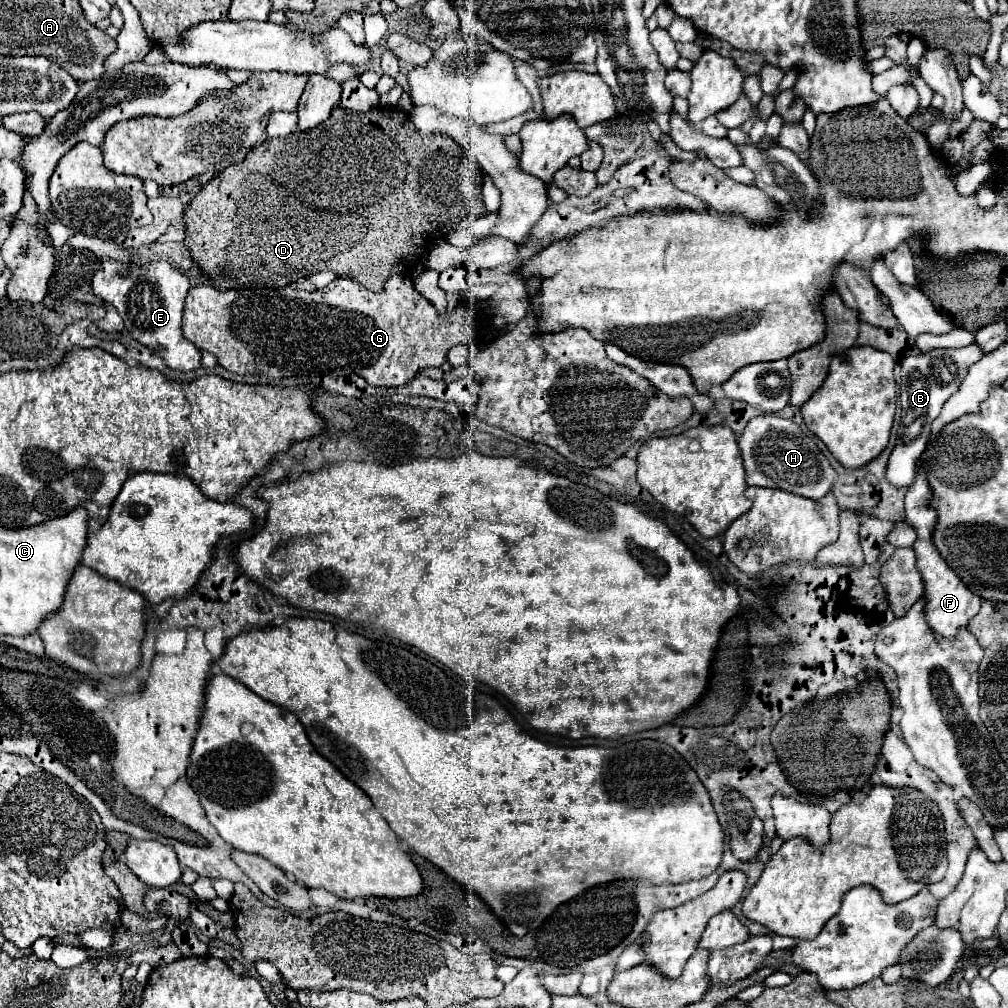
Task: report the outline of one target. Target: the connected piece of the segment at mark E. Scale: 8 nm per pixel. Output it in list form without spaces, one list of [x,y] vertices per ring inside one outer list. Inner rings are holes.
[[[102,261],[102,267],[92,279],[92,291],[106,305],[112,305],[122,317],[128,333],[144,347],[158,353],[174,371],[194,371],[200,367],[200,349],[182,335],[184,297],[190,289],[188,277],[170,263],[160,261],[152,265],[134,265],[130,277],[120,277],[118,269],[124,263]]]

